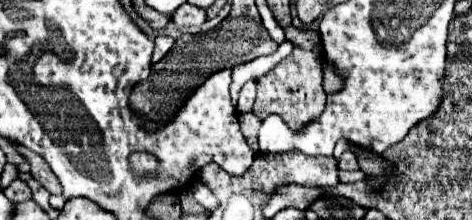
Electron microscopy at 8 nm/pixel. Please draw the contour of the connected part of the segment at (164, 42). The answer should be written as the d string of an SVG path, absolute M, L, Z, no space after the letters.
M157 36L155 38L155 52L153 52L153 62L159 62L173 46L173 38L169 36Z

